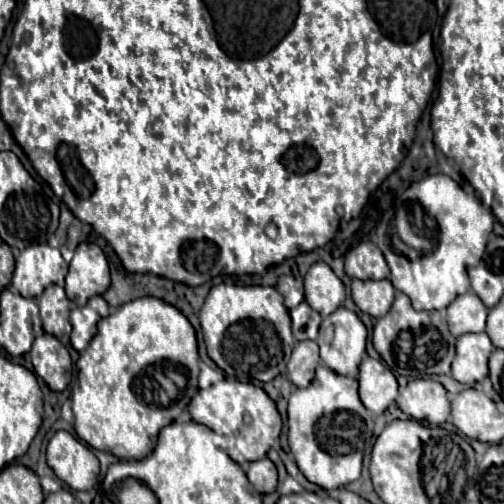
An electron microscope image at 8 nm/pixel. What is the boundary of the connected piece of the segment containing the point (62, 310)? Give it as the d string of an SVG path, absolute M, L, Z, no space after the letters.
M49 285L45 293L37 299L39 311L41 311L41 321L45 333L53 337L63 337L72 331L70 323L71 303L59 285Z

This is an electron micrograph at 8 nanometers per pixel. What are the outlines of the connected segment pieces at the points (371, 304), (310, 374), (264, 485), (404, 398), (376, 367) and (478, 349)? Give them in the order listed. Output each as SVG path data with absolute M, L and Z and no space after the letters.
M353 279L351 295L353 295L355 305L363 313L371 317L383 317L389 311L389 307L393 305L395 287L389 279L381 279L381 281Z
M299 341L287 363L289 381L295 387L307 387L313 381L319 363L321 363L319 345L315 341Z
M267 457L259 459L259 461L253 461L249 465L247 477L249 477L251 485L263 495L273 493L277 489L277 469L271 463L271 459L267 459Z
M433 379L409 381L399 397L401 411L427 425L441 425L449 419L449 397L441 383Z
M369 355L363 357L359 367L359 395L369 411L381 415L397 399L397 387L397 379L387 365Z
M467 333L457 339L457 355L451 365L453 377L459 383L479 383L489 375L487 359L493 351L493 343L487 333Z

